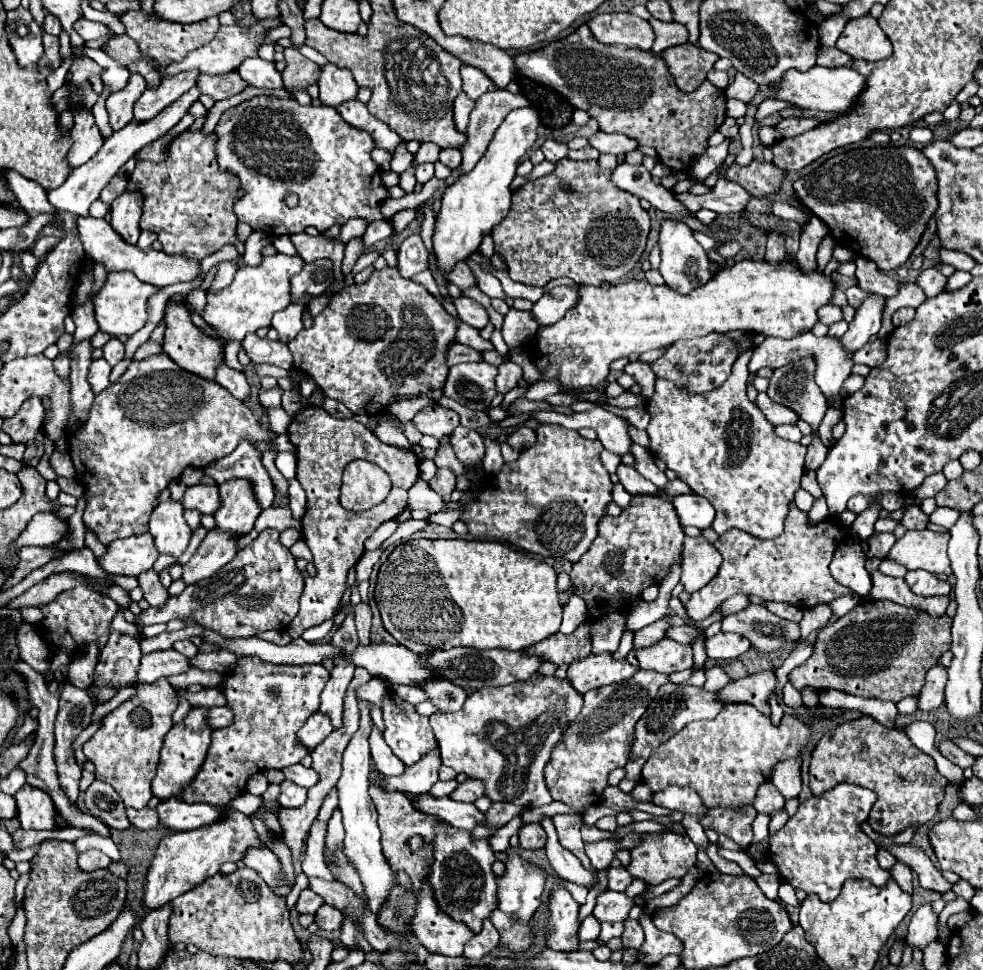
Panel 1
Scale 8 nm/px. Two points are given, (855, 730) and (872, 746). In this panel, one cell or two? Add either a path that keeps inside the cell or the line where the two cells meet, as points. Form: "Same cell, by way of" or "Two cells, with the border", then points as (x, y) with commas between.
Same cell, by way of (876, 734)

